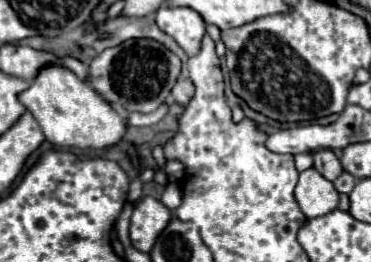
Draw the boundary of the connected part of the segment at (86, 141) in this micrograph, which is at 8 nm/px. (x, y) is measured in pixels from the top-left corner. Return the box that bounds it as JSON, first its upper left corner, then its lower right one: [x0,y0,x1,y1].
[19,64,127,150]

